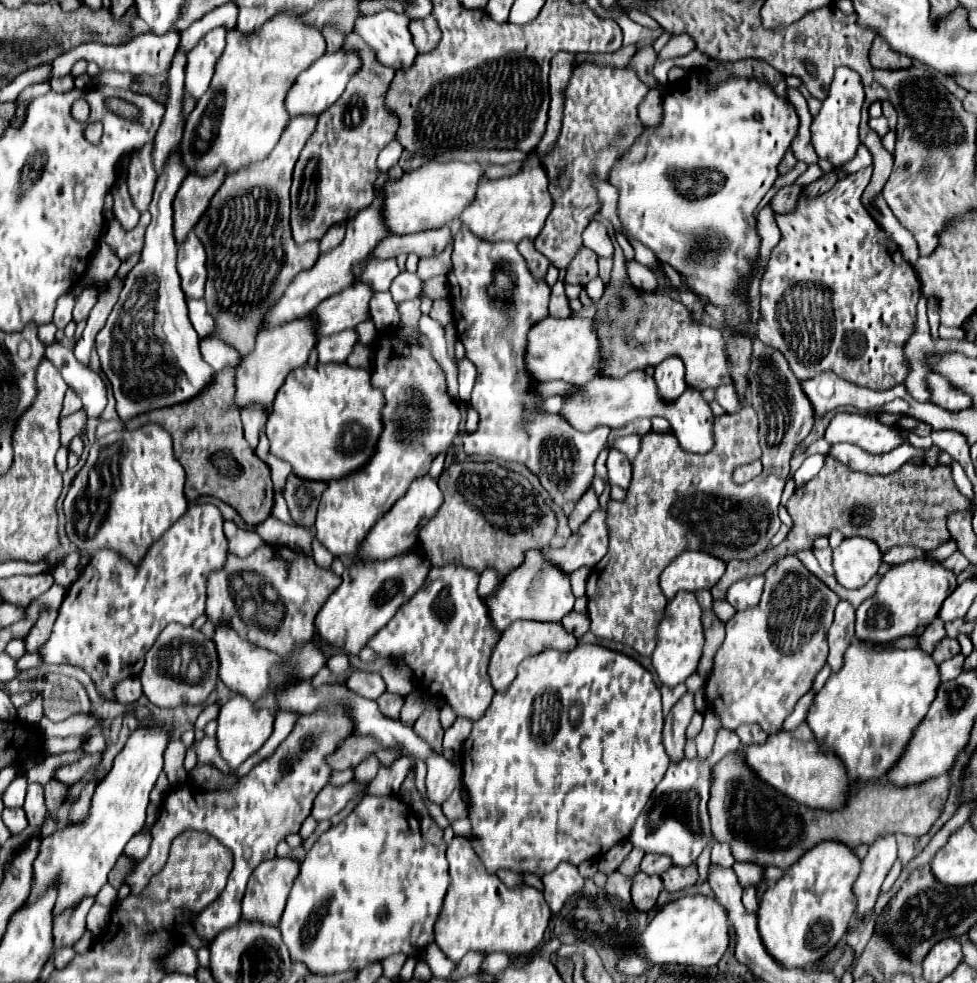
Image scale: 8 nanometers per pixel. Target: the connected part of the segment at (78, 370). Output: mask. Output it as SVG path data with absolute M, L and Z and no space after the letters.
M59 343L49 345L45 349L45 357L55 367L59 367L67 385L73 387L79 393L87 417L95 417L95 419L101 417L101 413L107 405L107 385L105 385L105 381L95 371L81 365L75 359L71 349L61 347Z

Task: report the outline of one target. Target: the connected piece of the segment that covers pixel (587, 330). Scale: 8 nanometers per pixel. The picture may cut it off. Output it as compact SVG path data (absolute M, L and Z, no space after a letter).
M547 317L535 323L527 337L529 337L529 343L525 353L525 363L527 363L527 371L535 381L561 379L565 383L585 385L589 383L589 379L599 375L601 339L595 331L595 319Z

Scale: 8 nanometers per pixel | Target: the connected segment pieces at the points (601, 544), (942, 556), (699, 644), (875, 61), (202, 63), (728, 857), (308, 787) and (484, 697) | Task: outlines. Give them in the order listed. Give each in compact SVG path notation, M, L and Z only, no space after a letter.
M599 507L593 515L571 535L563 549L549 549L547 559L571 573L579 567L595 567L609 549L607 507Z
M949 539L947 543L943 543L941 547L937 547L935 551L931 551L931 555L933 557L937 557L939 561L945 561L949 555L953 555L957 551L957 543L955 543L955 539Z
M679 591L673 601L667 603L665 617L659 625L659 641L653 651L653 667L659 673L659 679L663 685L675 687L679 683L685 683L685 679L697 671L697 663L703 651L705 633L701 625L701 607L697 603L697 597L689 591Z
M877 37L871 45L871 51L869 51L869 61L873 67L877 69L889 69L889 71L895 71L895 69L907 69L911 67L911 59L907 55L901 55L897 51L893 51L881 37Z
M215 27L209 31L189 53L185 65L185 91L197 101L209 87L215 61L225 47L225 27Z
M713 843L713 851L711 851L711 861L715 861L721 867L731 867L733 865L733 855L729 853L729 845L727 843Z
M329 707L327 711L317 711L313 715L299 717L295 727L293 727L293 731L277 747L277 751L271 757L263 759L259 765L255 765L253 771L249 771L245 777L241 777L235 787L231 787L231 789L217 789L217 791L199 791L199 789L191 789L189 785L175 787L167 795L167 799L163 801L161 811L159 811L159 819L153 825L153 843L151 843L149 855L137 863L137 867L131 871L131 875L127 875L127 883L131 885L131 893L139 895L149 885L149 879L163 869L163 865L167 861L167 855L169 855L169 845L171 845L171 841L177 835L181 835L187 829L199 829L199 831L205 831L205 833L217 837L233 853L233 871L229 875L229 881L227 881L223 893L209 907L205 907L199 913L183 913L183 915L195 927L197 935L205 943L215 939L215 935L221 933L223 929L233 927L237 923L237 919L241 919L241 899L243 899L249 875L253 873L253 869L261 861L275 857L275 847L291 831L295 831L295 833L299 831L301 823L311 813L313 799L327 785L331 769L325 765L325 757L329 753L333 753L337 749L337 745L341 743L341 739L345 739L349 735L353 735L353 723L349 723L347 711L343 707Z
M445 563L443 567L429 565L421 591L403 603L395 617L367 643L381 657L405 659L407 665L419 665L415 677L419 677L421 685L435 697L445 699L457 717L471 721L485 715L495 695L487 665L501 635L493 629L483 599L477 593L477 579L477 571L461 563Z

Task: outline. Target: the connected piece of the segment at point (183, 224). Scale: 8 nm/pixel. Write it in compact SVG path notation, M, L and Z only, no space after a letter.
M219 167L213 175L199 179L195 175L189 175L173 201L173 233L175 233L175 241L183 243L185 235L189 231L193 231L193 227L197 225L199 217L207 211L211 197L217 193L217 189L221 187L225 179L225 167Z

